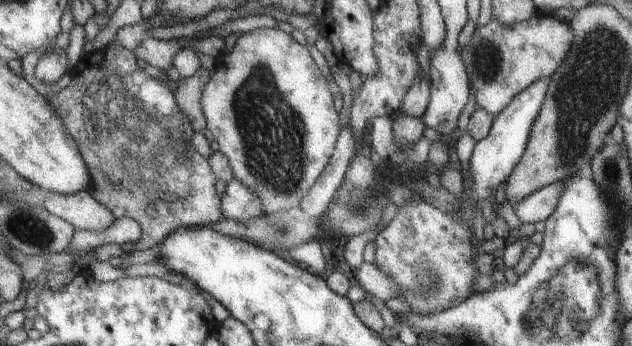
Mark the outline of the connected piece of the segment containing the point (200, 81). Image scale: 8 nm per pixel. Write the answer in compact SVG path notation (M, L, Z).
M200 68L192 76L182 77L176 86L175 95L180 108L184 111L190 124L201 133L207 128L201 98L210 79L208 72Z

